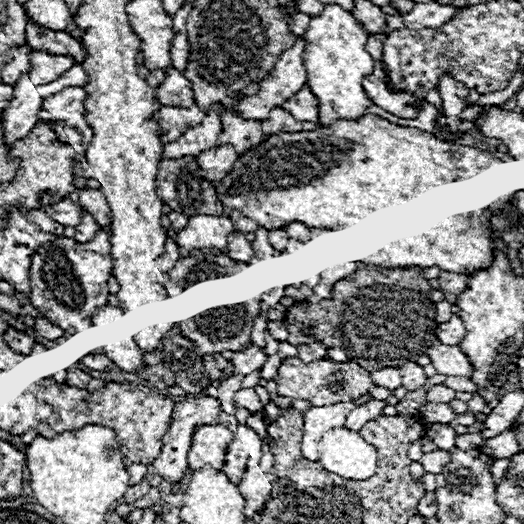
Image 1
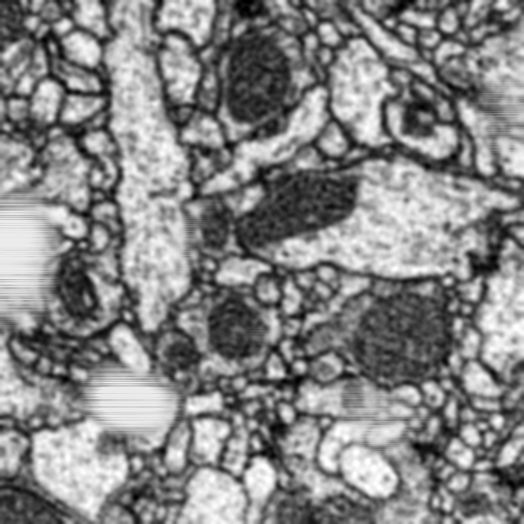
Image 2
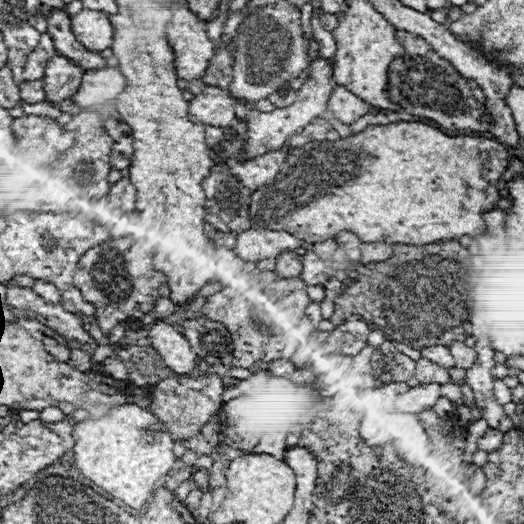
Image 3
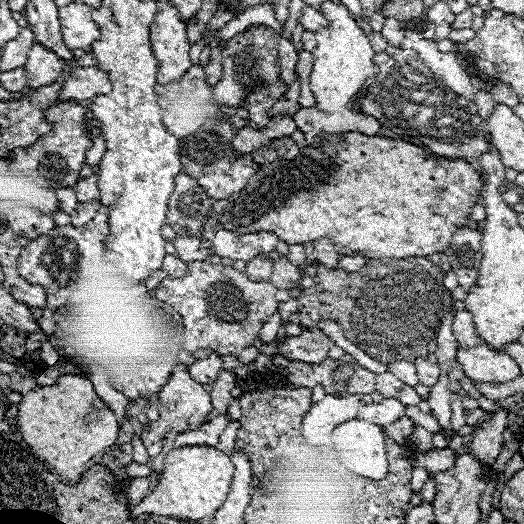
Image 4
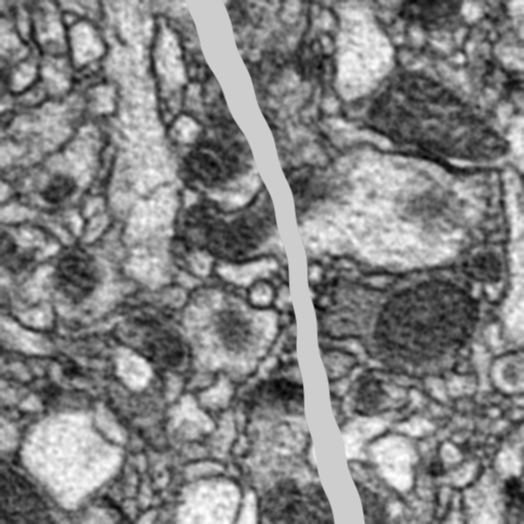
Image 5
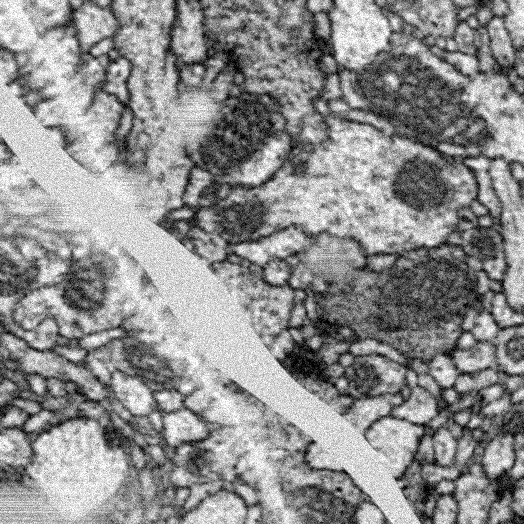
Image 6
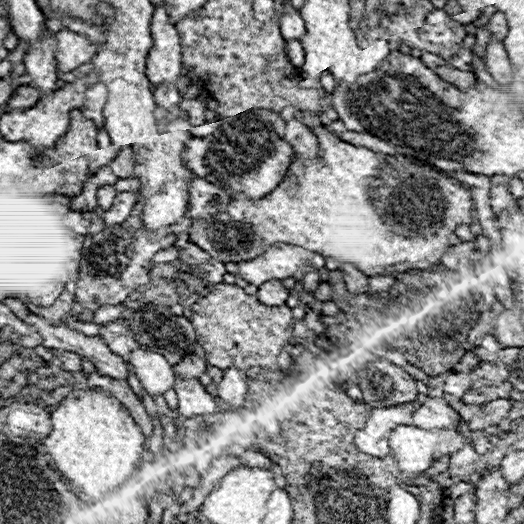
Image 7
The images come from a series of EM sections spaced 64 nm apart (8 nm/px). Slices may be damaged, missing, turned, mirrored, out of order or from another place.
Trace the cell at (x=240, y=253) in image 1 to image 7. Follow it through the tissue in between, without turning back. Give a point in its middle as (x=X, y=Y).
(x=273, y=294)

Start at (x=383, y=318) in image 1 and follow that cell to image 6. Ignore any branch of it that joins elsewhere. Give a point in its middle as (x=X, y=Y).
(x=418, y=303)

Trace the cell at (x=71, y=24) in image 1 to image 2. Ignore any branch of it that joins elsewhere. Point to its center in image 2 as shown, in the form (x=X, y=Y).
(x=90, y=13)

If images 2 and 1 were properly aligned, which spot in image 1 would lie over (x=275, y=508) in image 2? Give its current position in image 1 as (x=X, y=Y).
(x=273, y=513)

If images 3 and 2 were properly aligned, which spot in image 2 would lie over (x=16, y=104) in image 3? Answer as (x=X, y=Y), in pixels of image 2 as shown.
(x=5, y=116)

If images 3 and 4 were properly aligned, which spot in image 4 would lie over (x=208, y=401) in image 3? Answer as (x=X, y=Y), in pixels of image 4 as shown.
(x=154, y=384)

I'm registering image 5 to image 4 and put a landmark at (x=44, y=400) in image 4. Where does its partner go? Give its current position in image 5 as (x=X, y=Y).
(x=42, y=437)

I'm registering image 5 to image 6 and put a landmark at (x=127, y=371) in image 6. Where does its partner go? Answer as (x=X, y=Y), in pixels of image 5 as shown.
(x=132, y=347)

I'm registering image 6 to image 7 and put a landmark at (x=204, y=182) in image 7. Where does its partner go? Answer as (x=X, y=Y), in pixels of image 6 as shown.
(x=201, y=168)

